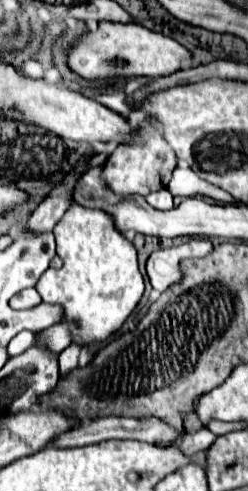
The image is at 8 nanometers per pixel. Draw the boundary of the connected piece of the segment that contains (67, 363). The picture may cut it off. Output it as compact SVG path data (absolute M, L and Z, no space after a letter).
M72 343L70 347L66 347L66 349L60 353L60 371L62 371L62 373L68 373L70 369L74 369L74 367L78 365L80 349L82 349L82 345Z

